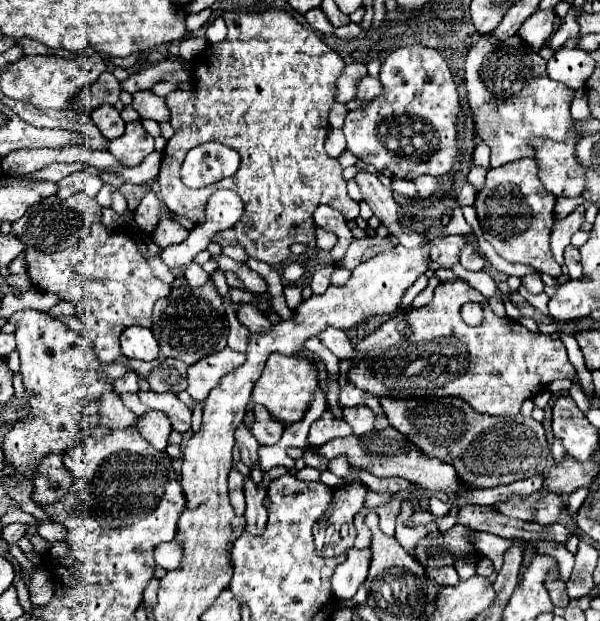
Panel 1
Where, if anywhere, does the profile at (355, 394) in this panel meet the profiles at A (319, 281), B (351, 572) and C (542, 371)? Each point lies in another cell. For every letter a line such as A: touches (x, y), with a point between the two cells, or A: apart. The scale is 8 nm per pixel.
A: apart
B: apart
C: touches (363, 389)

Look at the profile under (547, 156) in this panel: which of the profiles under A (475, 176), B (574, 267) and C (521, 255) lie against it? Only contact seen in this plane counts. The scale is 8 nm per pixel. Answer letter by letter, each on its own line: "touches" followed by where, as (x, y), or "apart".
A: apart
B: apart
C: touches (541, 181)

